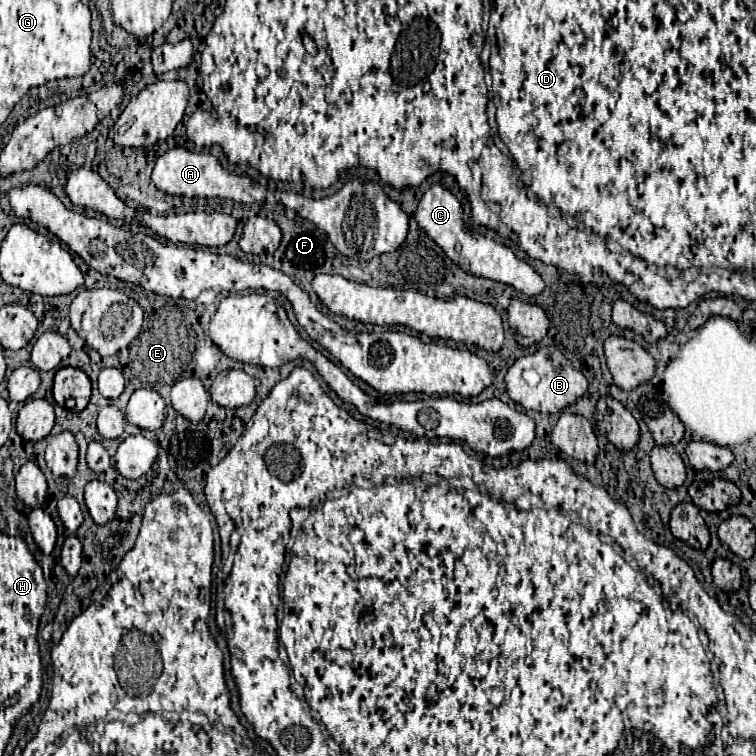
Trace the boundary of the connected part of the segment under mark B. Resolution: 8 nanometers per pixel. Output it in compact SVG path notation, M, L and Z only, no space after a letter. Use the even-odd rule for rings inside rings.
M555 346L539 348L535 354L519 358L509 368L509 372L505 376L505 386L507 386L509 398L515 404L519 404L523 410L535 410L535 412L547 412L547 414L555 414L571 404L575 404L589 388L587 378L581 372L577 372L573 368L573 364ZM527 370L533 370L539 376L539 382L533 382L533 384L527 382L523 376Z

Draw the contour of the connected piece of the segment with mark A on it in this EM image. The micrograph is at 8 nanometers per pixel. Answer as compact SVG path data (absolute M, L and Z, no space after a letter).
M173 148L157 158L151 182L165 194L171 196L189 196L189 198L227 198L235 202L243 202L243 182L251 182L245 176L237 176L227 172L221 162L211 154L195 154L183 148Z

